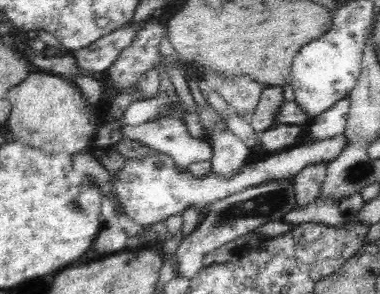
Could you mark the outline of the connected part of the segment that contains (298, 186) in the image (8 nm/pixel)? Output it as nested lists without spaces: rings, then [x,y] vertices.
[[[318,165],[309,166],[294,177],[292,188],[295,208],[302,209],[320,196],[320,188],[326,176],[327,166]]]

